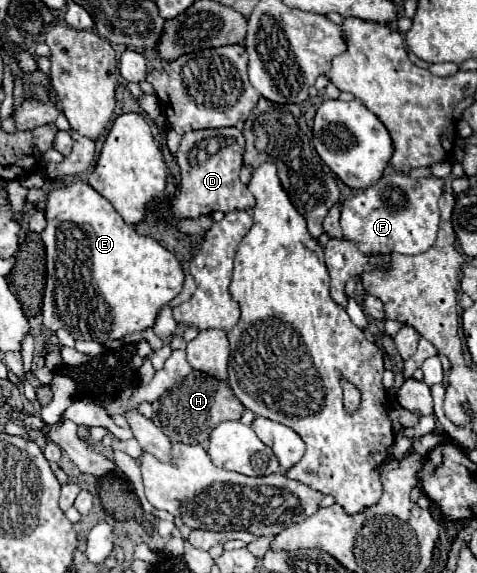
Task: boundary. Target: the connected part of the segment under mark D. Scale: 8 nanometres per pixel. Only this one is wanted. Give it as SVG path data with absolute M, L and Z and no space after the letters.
M221 127L221 129L203 129L185 133L175 153L177 165L181 169L181 187L177 201L173 201L173 213L183 217L197 219L199 215L209 215L213 211L235 211L245 209L251 211L255 207L255 197L241 183L239 171L243 167L243 151L245 151L245 137L235 127Z

